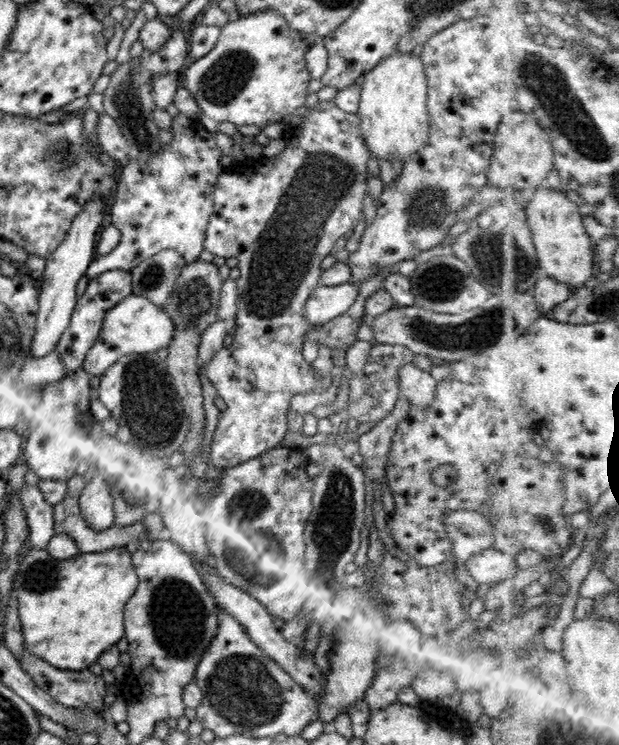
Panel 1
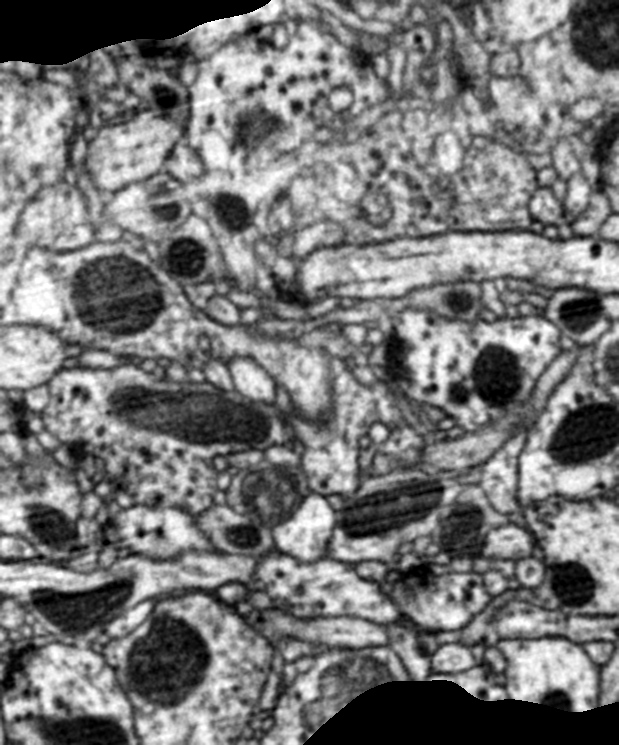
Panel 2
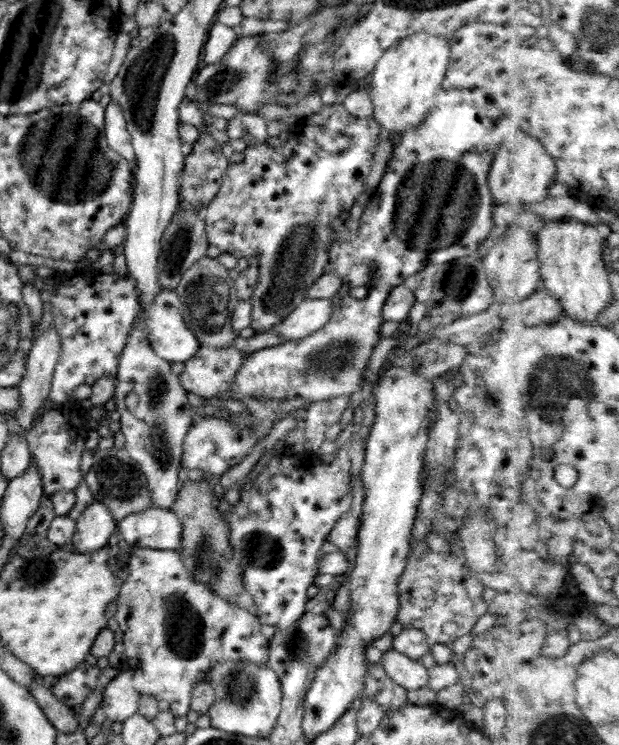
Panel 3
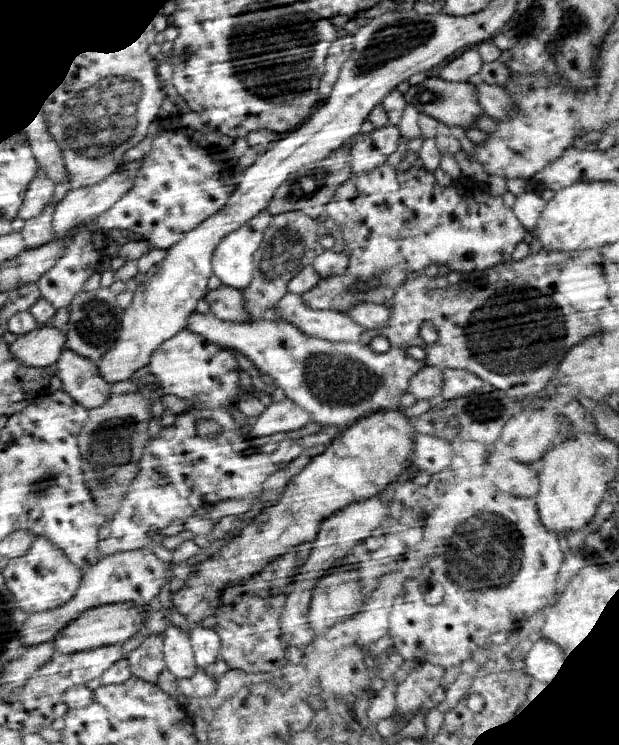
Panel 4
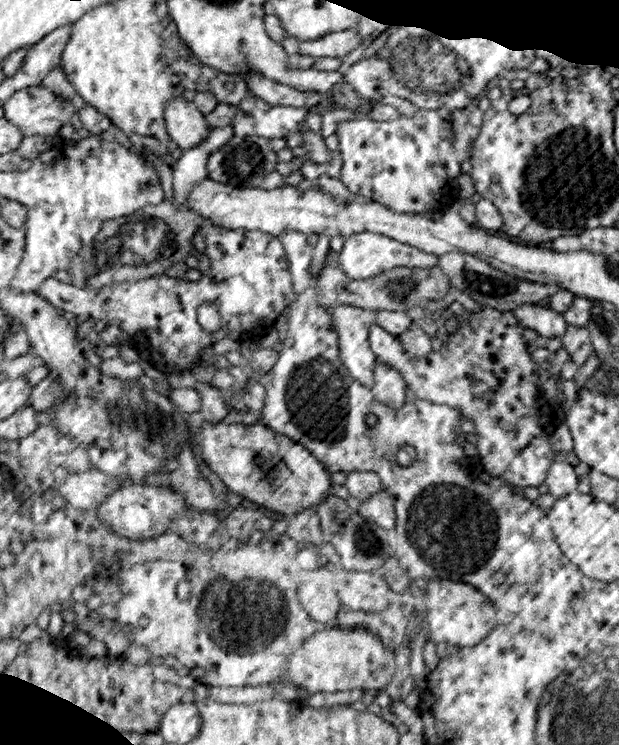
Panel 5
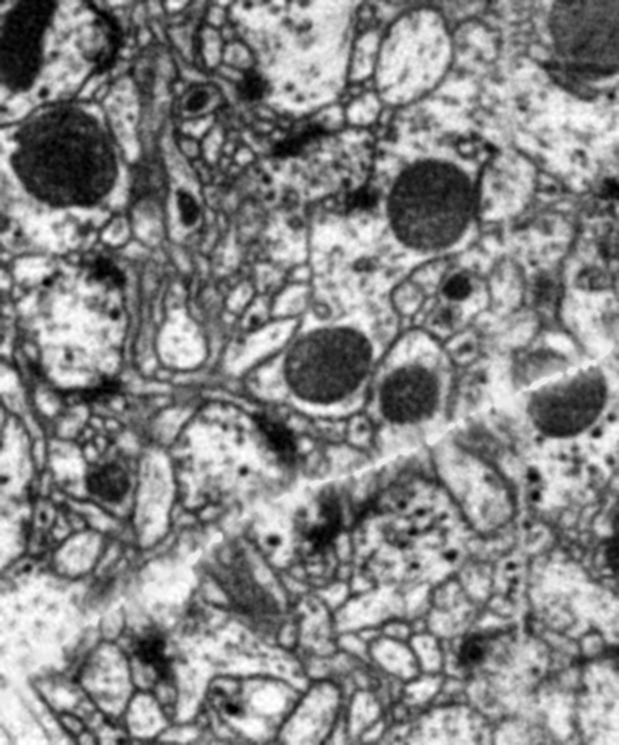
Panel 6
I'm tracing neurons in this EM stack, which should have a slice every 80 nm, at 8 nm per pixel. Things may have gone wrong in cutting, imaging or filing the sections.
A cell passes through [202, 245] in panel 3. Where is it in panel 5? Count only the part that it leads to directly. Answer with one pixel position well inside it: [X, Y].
[492, 289]

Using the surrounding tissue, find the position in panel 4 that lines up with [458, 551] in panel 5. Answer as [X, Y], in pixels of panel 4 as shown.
[539, 337]

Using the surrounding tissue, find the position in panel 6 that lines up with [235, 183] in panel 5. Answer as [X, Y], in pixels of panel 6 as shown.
[131, 486]

